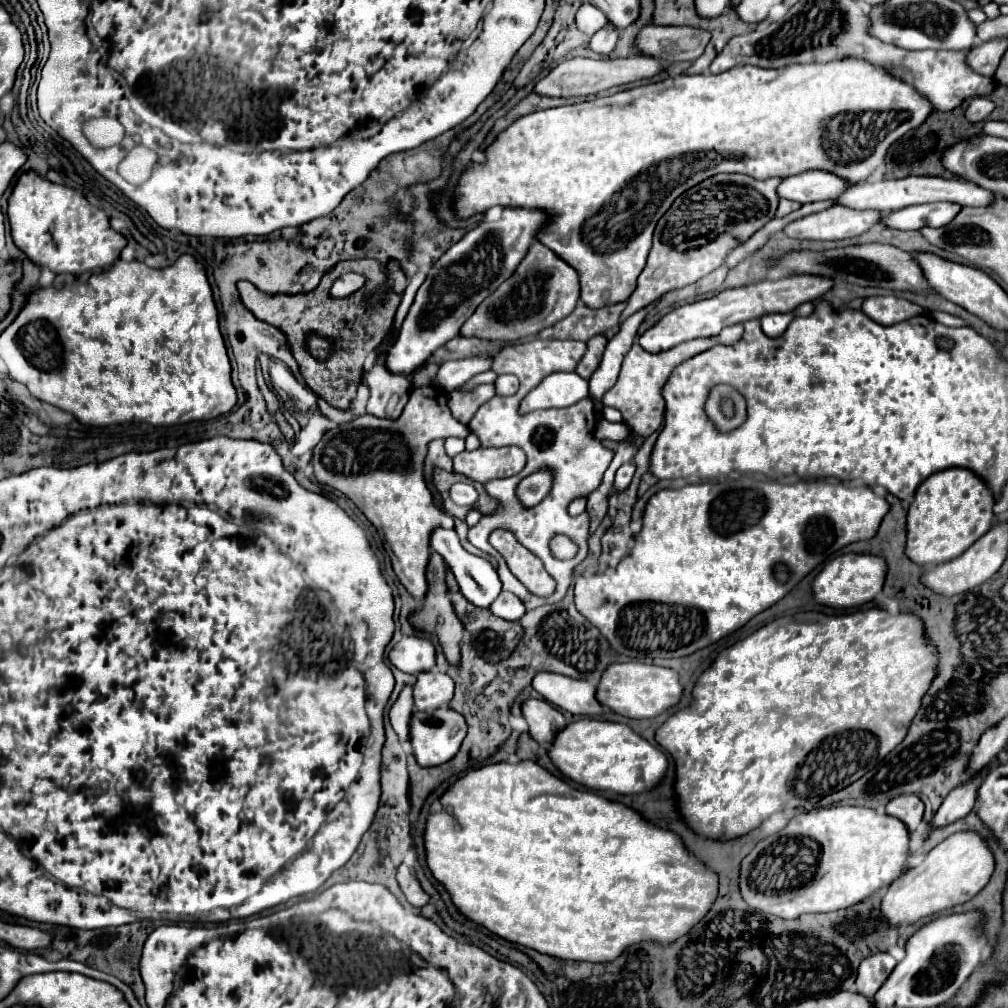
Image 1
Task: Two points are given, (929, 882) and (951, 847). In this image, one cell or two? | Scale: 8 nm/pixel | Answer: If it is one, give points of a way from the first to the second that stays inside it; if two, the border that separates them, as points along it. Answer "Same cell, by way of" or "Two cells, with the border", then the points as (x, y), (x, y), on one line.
Same cell, by way of (944, 867)

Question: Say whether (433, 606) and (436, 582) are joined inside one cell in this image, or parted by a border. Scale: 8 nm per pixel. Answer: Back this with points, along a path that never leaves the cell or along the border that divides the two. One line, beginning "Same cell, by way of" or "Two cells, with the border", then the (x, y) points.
Same cell, by way of (436, 594)

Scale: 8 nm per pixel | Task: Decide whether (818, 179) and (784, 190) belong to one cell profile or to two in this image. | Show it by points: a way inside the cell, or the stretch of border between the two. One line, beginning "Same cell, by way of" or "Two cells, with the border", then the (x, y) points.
Same cell, by way of (801, 185)

